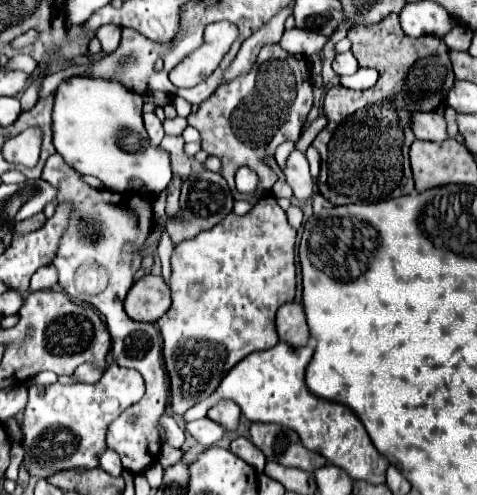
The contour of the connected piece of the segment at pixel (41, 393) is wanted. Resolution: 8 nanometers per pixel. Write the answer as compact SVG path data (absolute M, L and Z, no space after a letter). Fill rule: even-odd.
M110 364L104 376L96 384L72 384L64 386L60 382L48 386L30 386L28 388L28 406L24 408L22 418L22 448L24 448L24 462L22 466L28 470L30 476L36 478L50 478L56 472L72 470L72 468L98 468L98 458L106 450L106 430L112 420L116 420L128 406L136 404L144 396L144 380L136 370L120 368L118 364ZM60 430L68 430L76 440L54 440L54 434Z

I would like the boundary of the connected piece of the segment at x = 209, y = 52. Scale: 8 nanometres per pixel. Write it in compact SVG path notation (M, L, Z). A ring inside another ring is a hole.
M232 22L210 24L204 30L202 46L172 68L172 84L178 88L188 88L202 82L216 68L216 64L220 64L220 56L230 50L238 36L238 28Z

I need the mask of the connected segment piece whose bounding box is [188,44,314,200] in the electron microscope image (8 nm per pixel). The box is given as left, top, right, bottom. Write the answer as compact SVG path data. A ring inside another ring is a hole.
M278 44L262 48L258 62L252 72L220 86L206 102L200 104L198 112L188 116L188 124L198 128L202 136L202 148L222 160L222 176L226 178L236 200L252 200L256 196L270 194L270 188L278 180L276 172L270 170L262 158L274 154L278 144L284 140L298 140L306 116L312 108L312 84L308 72L308 60L304 64L298 56L290 56ZM240 166L248 166L258 174L258 188L254 196L242 194L234 186L234 174Z

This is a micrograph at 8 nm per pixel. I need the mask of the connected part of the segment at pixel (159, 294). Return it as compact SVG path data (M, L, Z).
M146 274L130 288L124 308L136 322L156 322L170 308L170 288L162 276Z

